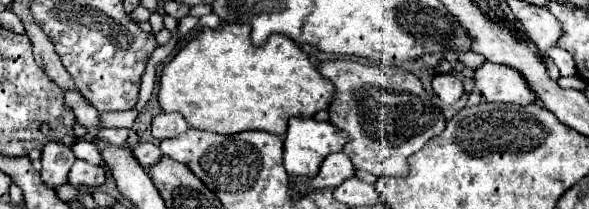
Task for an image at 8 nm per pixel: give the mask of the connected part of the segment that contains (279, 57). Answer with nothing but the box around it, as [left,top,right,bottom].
[158,24,336,136]

